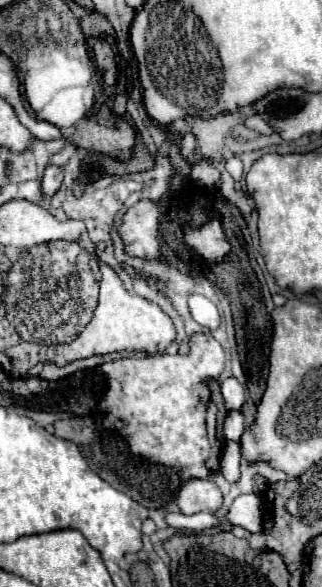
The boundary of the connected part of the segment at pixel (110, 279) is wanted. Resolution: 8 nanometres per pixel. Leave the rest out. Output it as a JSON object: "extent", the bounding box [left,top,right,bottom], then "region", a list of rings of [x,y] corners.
{"extent":[37,265,175,367],"region":[[[99,265],[99,305],[89,321],[89,325],[79,333],[79,337],[67,345],[37,345],[37,355],[41,361],[57,363],[59,367],[69,365],[77,359],[87,359],[93,355],[107,355],[117,351],[145,351],[145,353],[163,353],[175,339],[173,321],[151,301],[129,293],[117,273],[109,265]]]}

